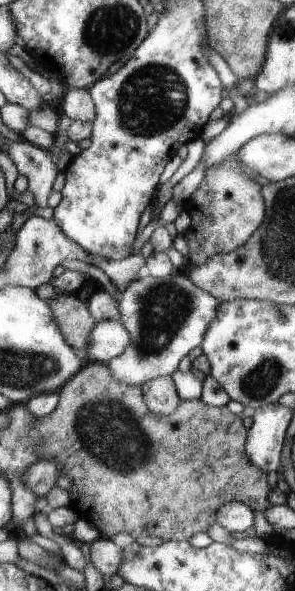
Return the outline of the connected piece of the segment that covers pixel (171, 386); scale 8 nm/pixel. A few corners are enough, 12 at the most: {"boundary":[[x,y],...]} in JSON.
{"boundary":[[171,375],[141,388],[147,408],[171,414],[182,402]]}

